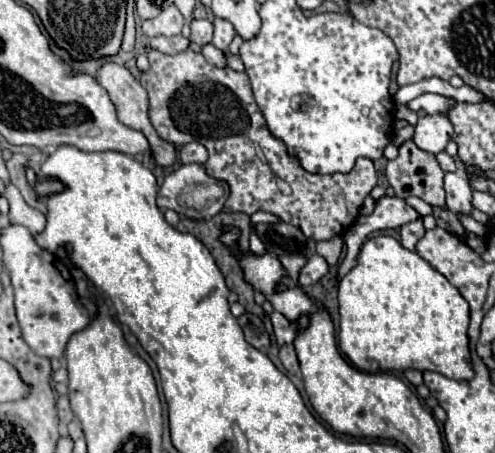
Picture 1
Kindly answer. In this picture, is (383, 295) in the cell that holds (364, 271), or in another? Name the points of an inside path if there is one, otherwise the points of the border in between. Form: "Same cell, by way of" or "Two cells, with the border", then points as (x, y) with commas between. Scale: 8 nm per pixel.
Same cell, by way of (381, 278)

